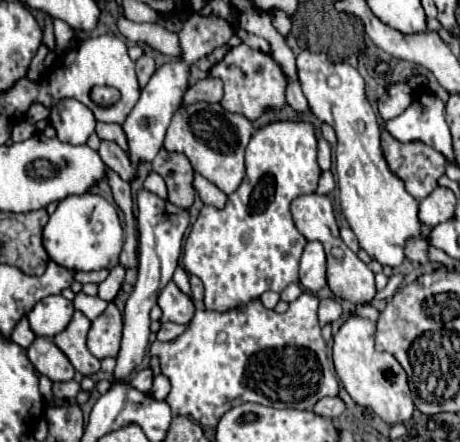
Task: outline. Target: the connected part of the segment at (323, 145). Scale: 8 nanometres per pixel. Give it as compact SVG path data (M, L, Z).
M318 137L318 165L322 171L330 171L330 145Z

